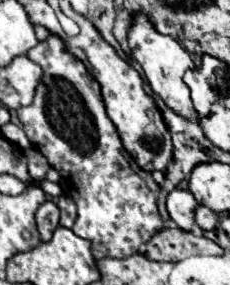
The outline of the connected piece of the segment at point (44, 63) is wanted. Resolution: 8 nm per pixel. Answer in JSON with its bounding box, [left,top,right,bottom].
[17,36,165,258]

